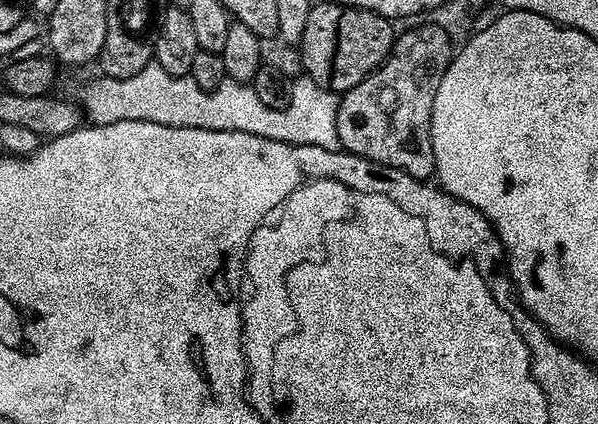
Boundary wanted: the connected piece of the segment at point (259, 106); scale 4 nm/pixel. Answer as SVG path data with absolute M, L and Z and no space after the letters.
M151 65L127 79L97 77L82 91L81 110L91 124L115 123L121 119L152 121L169 127L195 127L213 131L243 131L296 145L312 145L329 151L339 150L336 113L339 96L316 85L304 73L291 82L291 100L286 108L269 108L250 85L225 81L211 91L200 89L189 75L173 75Z

